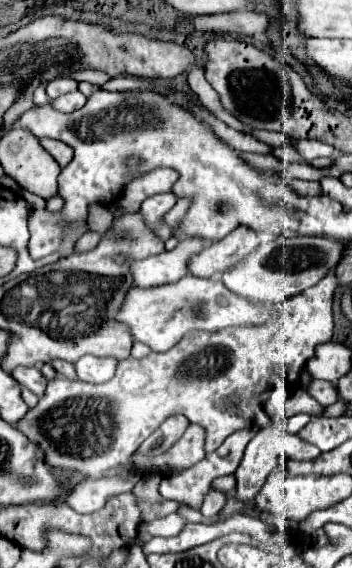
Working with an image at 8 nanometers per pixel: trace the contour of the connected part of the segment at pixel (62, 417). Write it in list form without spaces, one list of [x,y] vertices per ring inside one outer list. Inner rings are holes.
[[[330,272],[316,286],[286,300],[284,308],[290,312],[288,324],[272,320],[262,326],[232,326],[218,332],[186,334],[178,346],[164,354],[150,352],[140,360],[132,356],[120,360],[116,376],[104,384],[86,384],[82,380],[58,376],[48,382],[46,394],[40,398],[38,406],[30,408],[16,428],[44,450],[48,466],[64,472],[78,472],[94,480],[126,464],[148,434],[172,414],[184,414],[192,424],[200,424],[206,430],[206,452],[214,452],[230,434],[254,426],[254,414],[270,398],[274,386],[286,384],[292,392],[300,388],[300,370],[314,356],[314,348],[332,338],[332,296],[336,286],[336,276]]]

